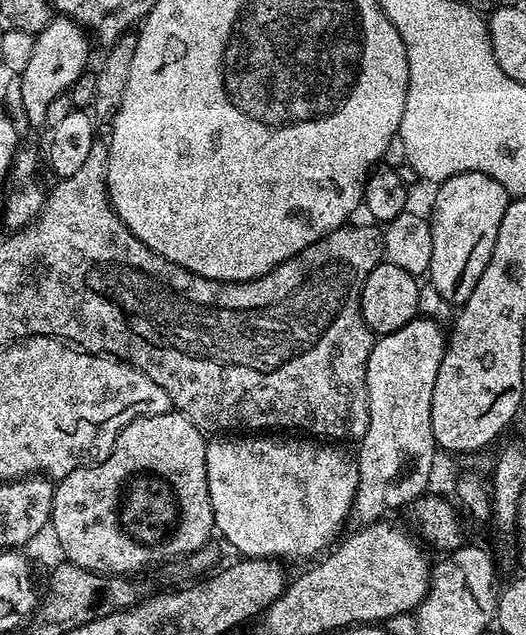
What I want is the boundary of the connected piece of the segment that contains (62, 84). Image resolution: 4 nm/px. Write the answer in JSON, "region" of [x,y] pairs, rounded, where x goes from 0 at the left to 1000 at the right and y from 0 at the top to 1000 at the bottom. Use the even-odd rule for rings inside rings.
{"region":[[[101,27],[99,33],[70,52],[63,88],[57,90],[49,110],[36,118],[44,181],[59,197],[82,197],[87,167],[103,154],[127,146],[169,106],[167,69],[171,71],[171,63],[158,44],[129,27]]]}

